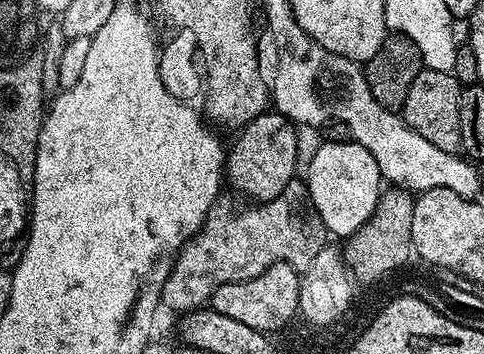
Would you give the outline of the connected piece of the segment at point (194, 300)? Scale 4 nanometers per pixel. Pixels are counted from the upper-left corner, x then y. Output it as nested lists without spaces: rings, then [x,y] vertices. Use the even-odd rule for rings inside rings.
[[[296,179],[289,182],[285,191],[281,191],[281,195],[277,195],[277,199],[264,201],[258,207],[251,208],[255,209],[241,214],[240,217],[208,216],[199,234],[192,237],[183,246],[175,259],[175,265],[165,279],[161,298],[161,305],[164,310],[166,308],[172,309],[176,315],[182,315],[191,312],[193,309],[202,309],[210,302],[213,291],[217,291],[217,287],[221,287],[225,283],[253,279],[257,275],[261,275],[261,271],[265,271],[277,263],[289,263],[294,269],[305,270],[309,267],[309,263],[313,263],[313,259],[317,259],[317,255],[328,244],[327,228],[321,219],[321,215],[317,215],[317,211],[313,207],[306,180]]]

